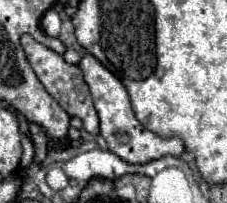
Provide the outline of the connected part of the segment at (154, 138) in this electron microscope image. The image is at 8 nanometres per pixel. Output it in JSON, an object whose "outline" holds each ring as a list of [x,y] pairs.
{"outline":[[[86,53],[82,57],[82,61],[78,63],[78,67],[82,69],[84,79],[90,87],[90,95],[92,95],[92,101],[94,101],[94,107],[96,107],[96,113],[98,113],[98,121],[100,121],[100,135],[106,139],[106,145],[108,145],[110,151],[114,151],[114,155],[118,155],[126,163],[142,165],[142,163],[148,163],[148,161],[154,161],[154,159],[160,159],[160,157],[166,157],[166,155],[180,157],[184,153],[186,147],[184,147],[182,139],[178,139],[178,137],[172,137],[172,139],[158,137],[156,133],[148,131],[134,117],[126,87],[98,59],[94,59],[92,55]]]}

